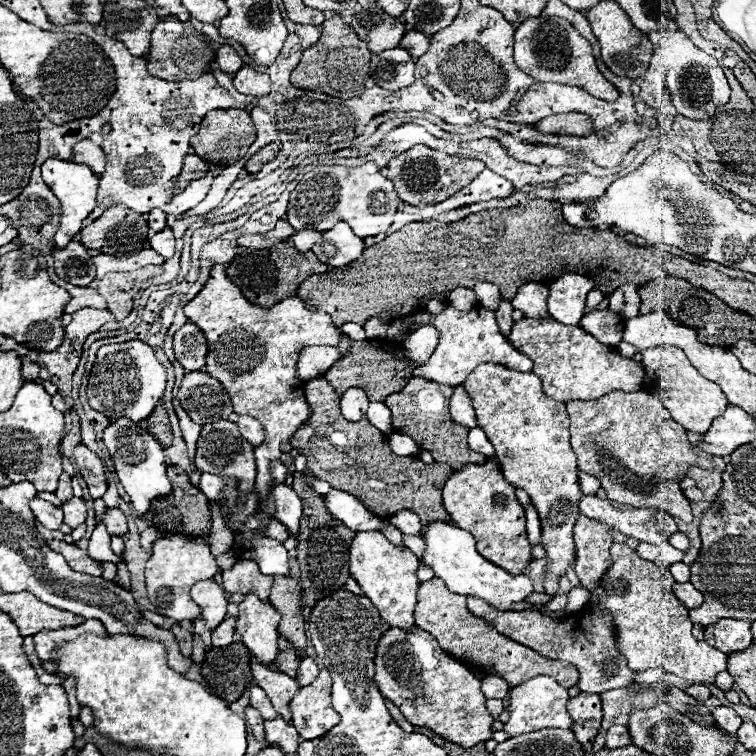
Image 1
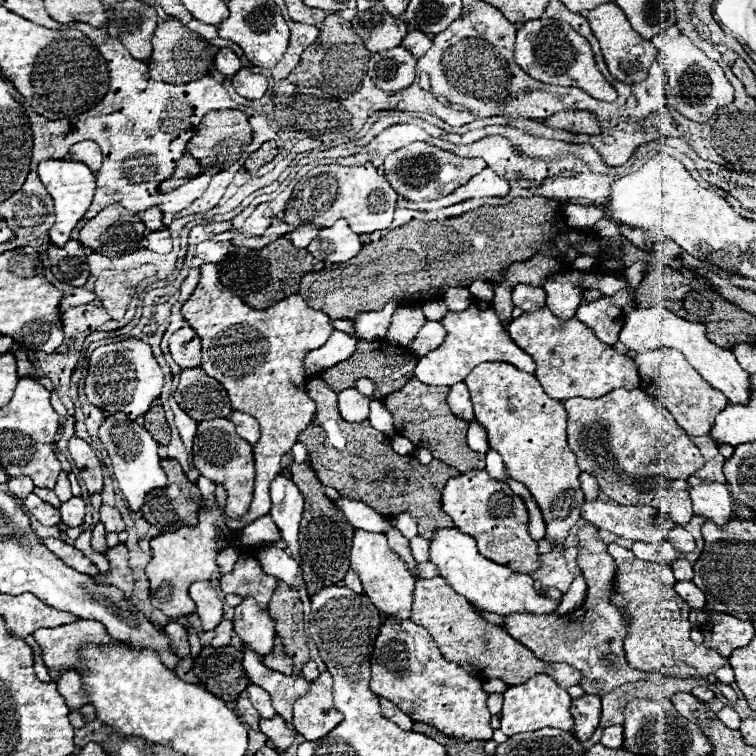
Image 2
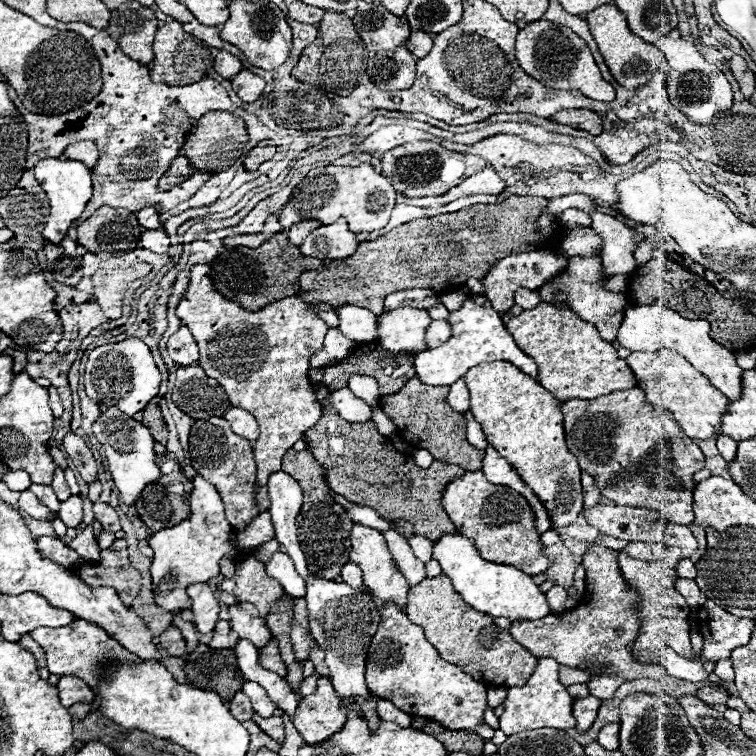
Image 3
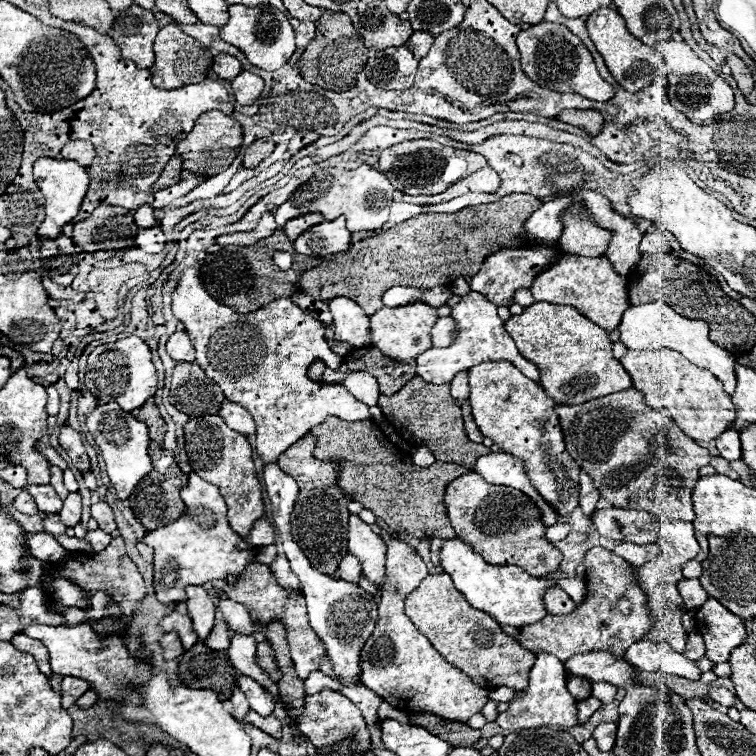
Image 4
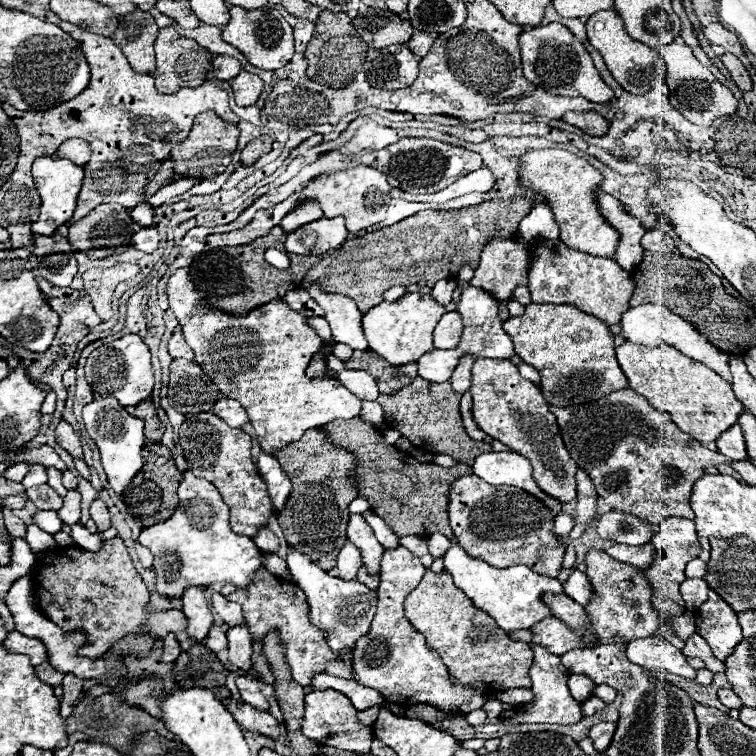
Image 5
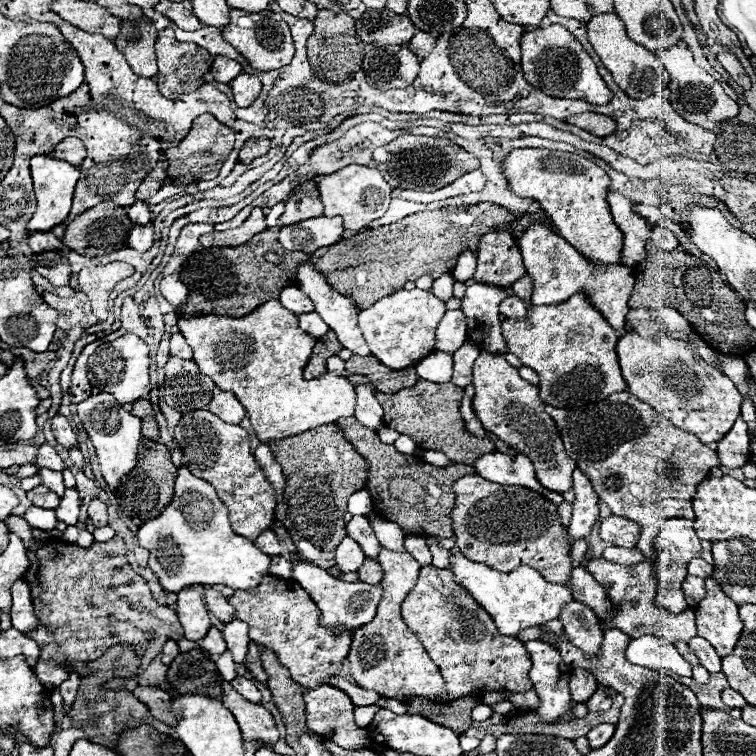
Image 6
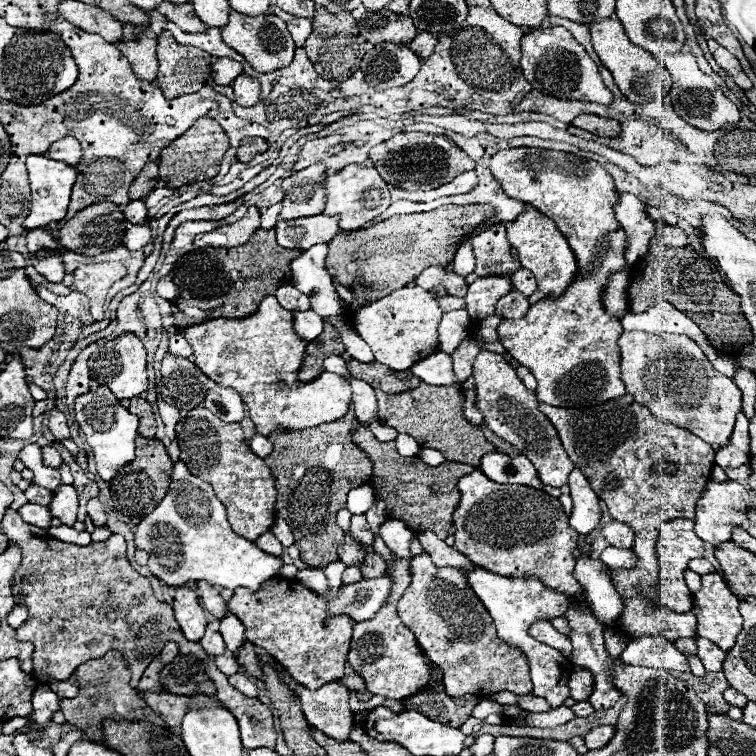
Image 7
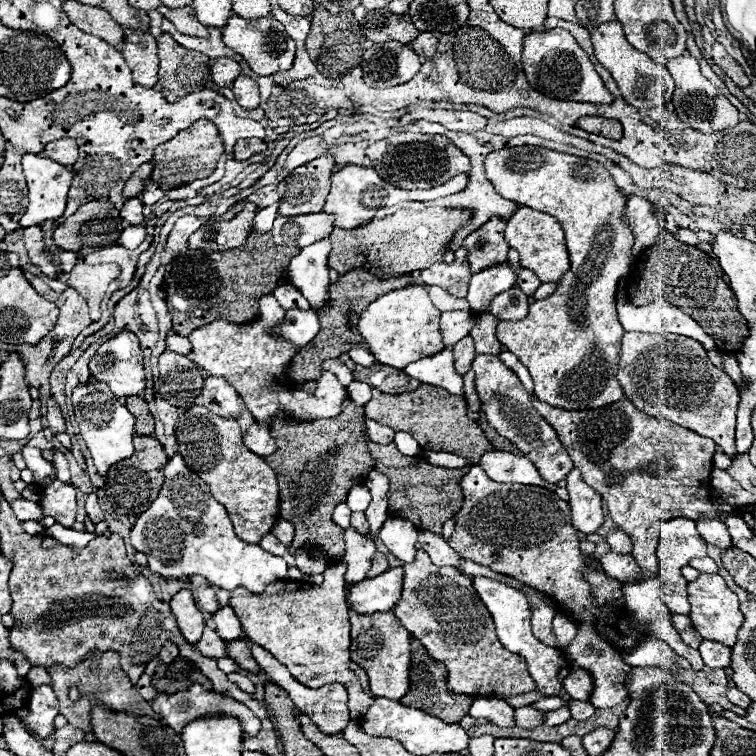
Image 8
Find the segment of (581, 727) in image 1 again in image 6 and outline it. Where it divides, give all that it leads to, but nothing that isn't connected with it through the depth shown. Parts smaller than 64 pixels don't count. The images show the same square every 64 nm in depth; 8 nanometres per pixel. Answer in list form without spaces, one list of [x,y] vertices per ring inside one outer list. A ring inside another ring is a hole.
[[[600,686],[600,688],[590,696],[590,700],[586,702],[586,706],[588,706],[588,712],[600,712],[600,710],[608,710],[608,708],[612,706],[612,700],[606,696],[604,686]]]

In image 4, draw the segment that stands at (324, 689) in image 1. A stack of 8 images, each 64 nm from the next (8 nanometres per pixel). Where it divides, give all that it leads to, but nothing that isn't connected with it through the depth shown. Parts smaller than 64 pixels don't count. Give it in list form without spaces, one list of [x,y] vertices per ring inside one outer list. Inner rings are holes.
[[[328,688],[320,690],[318,694],[312,694],[312,696],[304,698],[304,710],[298,716],[298,730],[306,740],[310,740],[318,748],[328,746],[328,744],[336,744],[350,734],[360,744],[364,744],[364,748],[370,742],[370,732],[366,728],[366,722],[364,722],[360,710],[356,708],[356,704],[352,704],[344,694],[340,694],[336,690],[328,690]]]

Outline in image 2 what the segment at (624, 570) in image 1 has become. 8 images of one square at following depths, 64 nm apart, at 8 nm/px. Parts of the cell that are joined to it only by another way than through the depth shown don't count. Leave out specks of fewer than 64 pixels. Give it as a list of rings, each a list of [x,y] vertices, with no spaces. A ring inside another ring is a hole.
[[[608,544],[610,556],[616,560],[616,576],[612,582],[612,604],[624,610],[628,620],[628,632],[624,638],[626,660],[632,668],[642,672],[654,672],[660,668],[676,668],[676,664],[684,662],[694,667],[699,674],[714,675],[717,669],[729,663],[716,651],[704,645],[694,644],[690,638],[690,622],[688,612],[690,606],[674,592],[676,578],[672,574],[670,564],[652,564],[636,558],[628,548],[618,544]]]

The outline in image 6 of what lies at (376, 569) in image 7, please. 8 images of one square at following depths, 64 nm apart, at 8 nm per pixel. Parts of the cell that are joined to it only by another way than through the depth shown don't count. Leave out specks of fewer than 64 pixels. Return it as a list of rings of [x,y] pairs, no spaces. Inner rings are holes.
[[[364,560],[364,564],[358,568],[358,580],[368,584],[378,584],[382,580],[382,568],[374,560]]]

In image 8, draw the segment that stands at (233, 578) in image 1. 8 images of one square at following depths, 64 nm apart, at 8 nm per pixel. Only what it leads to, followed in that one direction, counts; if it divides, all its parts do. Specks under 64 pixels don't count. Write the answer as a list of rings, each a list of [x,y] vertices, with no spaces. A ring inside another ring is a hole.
[[[342,561],[325,570],[322,586],[276,580],[276,584],[268,584],[260,596],[246,588],[236,588],[232,592],[230,606],[236,612],[246,638],[282,662],[300,684],[308,688],[320,688],[332,682],[344,684],[350,694],[352,720],[360,720],[372,706],[374,698],[362,692],[356,674],[350,670],[350,624],[348,608],[344,604],[347,565]]]

